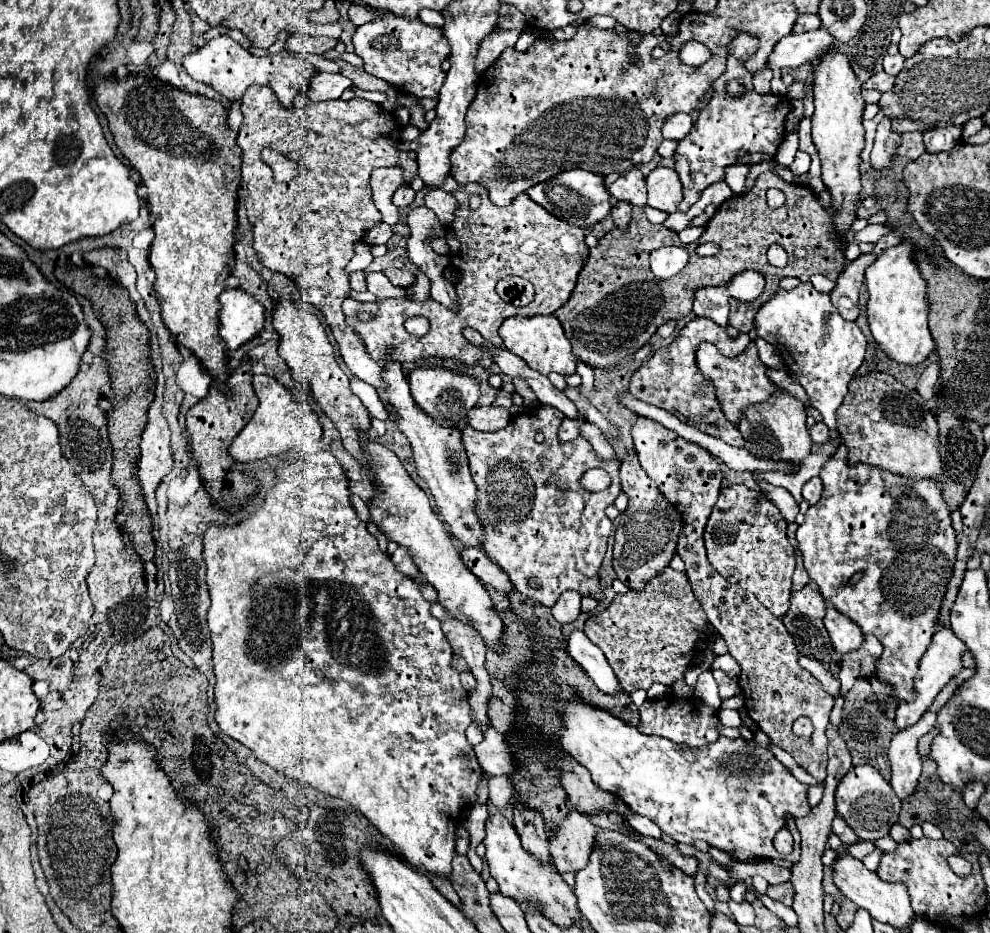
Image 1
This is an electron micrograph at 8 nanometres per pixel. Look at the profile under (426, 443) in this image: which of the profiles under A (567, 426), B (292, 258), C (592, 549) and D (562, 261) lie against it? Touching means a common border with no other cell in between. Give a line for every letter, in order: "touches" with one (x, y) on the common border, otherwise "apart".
A: apart
B: touches (383, 380)
C: touches (474, 485)
D: touches (392, 362)

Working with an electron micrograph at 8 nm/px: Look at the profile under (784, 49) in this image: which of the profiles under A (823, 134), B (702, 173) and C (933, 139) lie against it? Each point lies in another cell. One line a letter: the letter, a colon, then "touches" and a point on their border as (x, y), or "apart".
A: touches (823, 55)
B: touches (779, 94)
C: apart

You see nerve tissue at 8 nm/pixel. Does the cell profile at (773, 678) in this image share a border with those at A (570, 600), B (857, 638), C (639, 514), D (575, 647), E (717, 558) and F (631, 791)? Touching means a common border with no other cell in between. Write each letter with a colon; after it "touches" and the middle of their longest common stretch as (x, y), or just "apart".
A: apart
B: apart
C: touches (663, 496)
D: apart
E: touches (721, 574)
F: touches (764, 731)

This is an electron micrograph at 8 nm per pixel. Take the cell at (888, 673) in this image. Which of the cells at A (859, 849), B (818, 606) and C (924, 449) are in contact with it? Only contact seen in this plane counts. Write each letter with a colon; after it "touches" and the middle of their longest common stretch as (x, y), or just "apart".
A: apart
B: touches (819, 591)
C: touches (884, 468)

